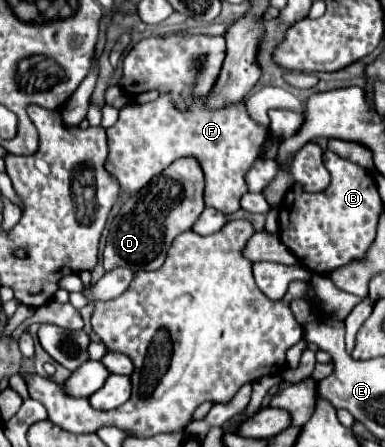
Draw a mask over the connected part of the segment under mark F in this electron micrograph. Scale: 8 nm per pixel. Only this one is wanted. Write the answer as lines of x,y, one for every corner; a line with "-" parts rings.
159,94
153,102
129,104
119,110
117,124
107,128
107,170
117,176
125,192
135,194
177,158
189,156
199,162
205,174
205,206
225,214
233,214
241,208
239,200
247,192
245,174
259,158
271,132
249,118
245,100
223,108
209,108
207,98
209,94
193,98
185,112
173,104
171,94

